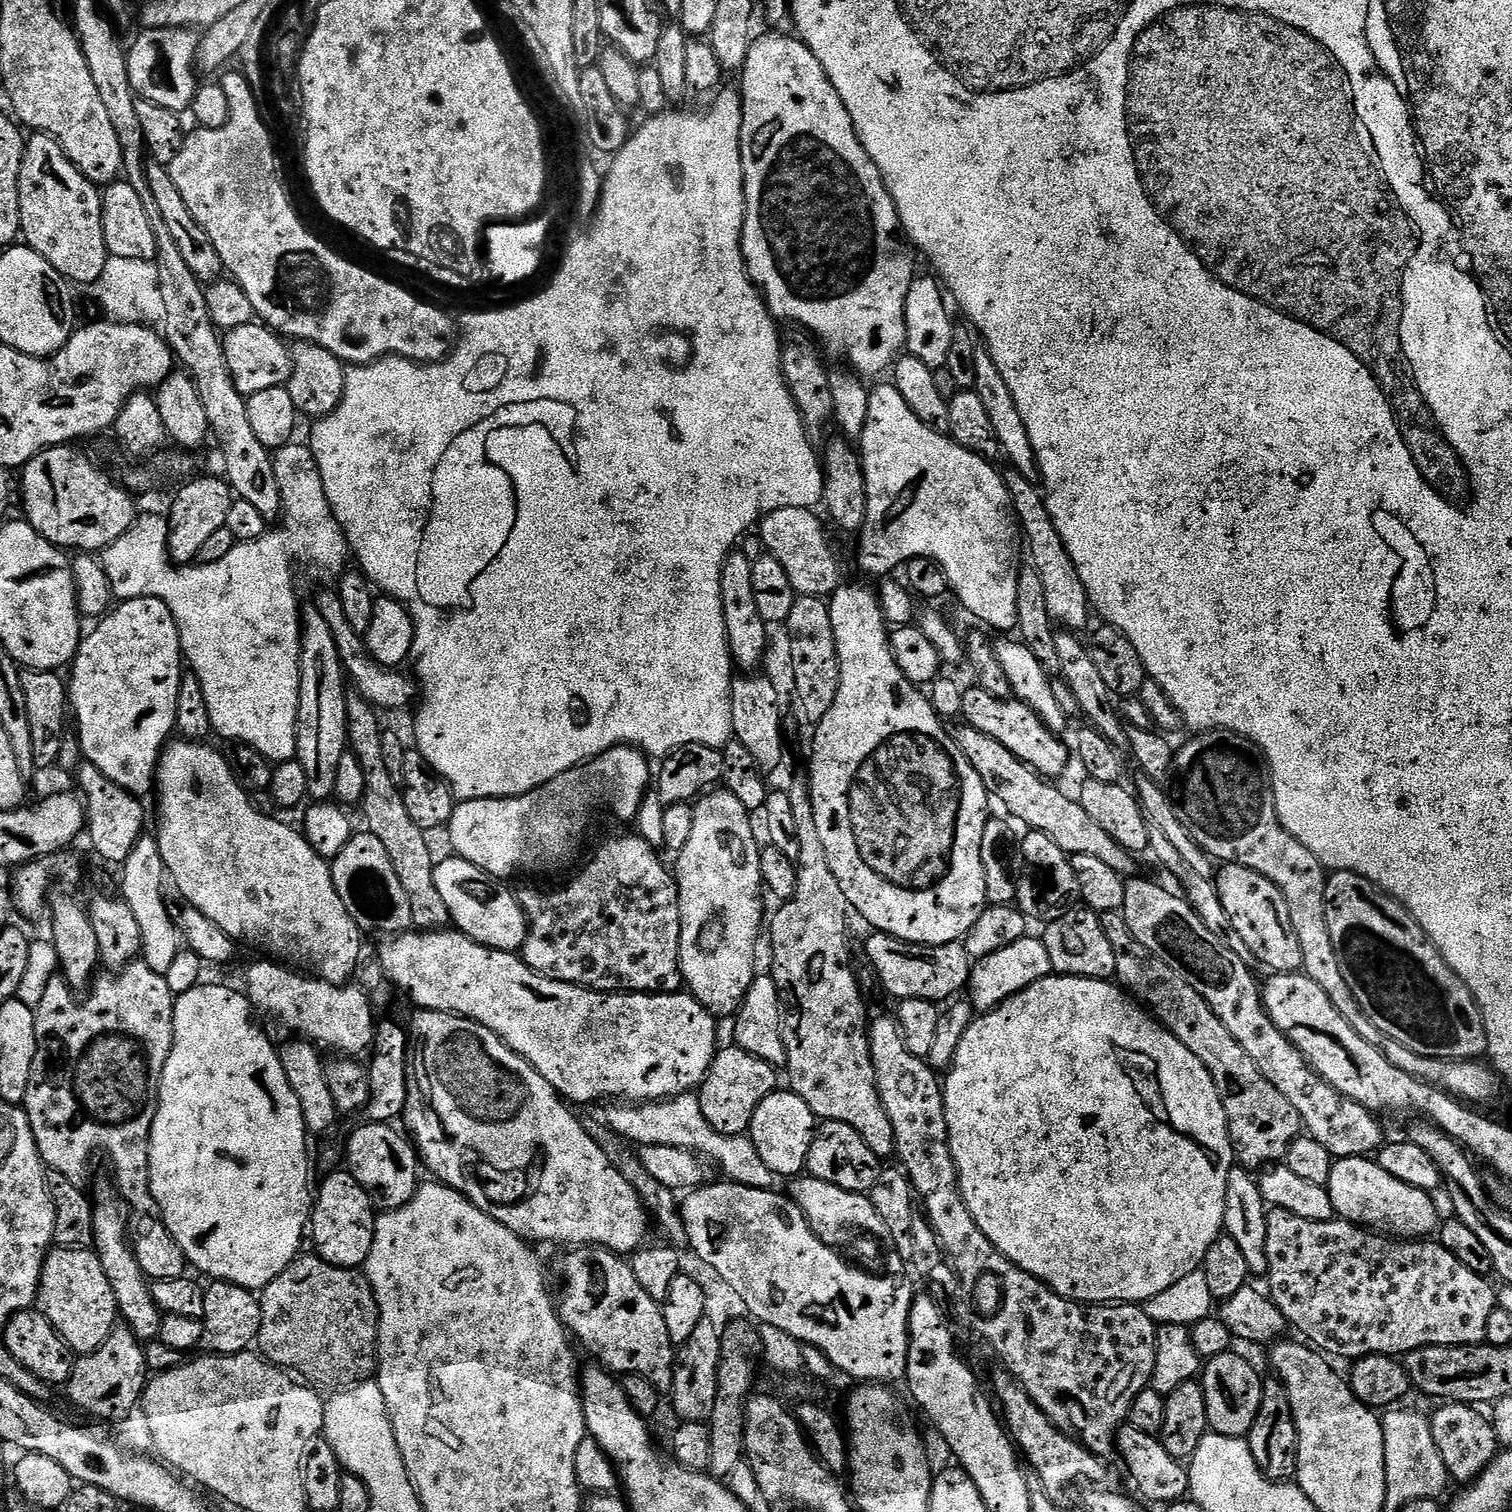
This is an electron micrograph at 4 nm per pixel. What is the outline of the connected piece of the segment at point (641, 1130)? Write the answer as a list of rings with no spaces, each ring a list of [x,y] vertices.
[[[699,1095],[673,1096],[671,1100],[620,1107],[628,1108],[618,1109],[610,1119],[610,1124],[619,1137],[623,1137],[633,1145],[657,1144],[671,1148],[685,1148],[691,1152],[703,1154],[705,1157],[713,1156],[716,1160],[724,1160],[720,1168],[728,1175],[725,1177],[729,1181],[745,1184],[751,1188],[771,1189],[773,1187],[774,1173],[768,1169],[766,1162],[762,1162],[758,1150],[752,1146],[751,1139],[747,1135],[723,1136],[718,1134],[718,1130],[714,1130],[702,1114]]]

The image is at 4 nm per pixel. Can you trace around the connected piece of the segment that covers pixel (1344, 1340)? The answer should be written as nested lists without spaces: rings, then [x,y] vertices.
[[[1272,1208],[1268,1213],[1268,1229],[1266,1230],[1266,1254],[1268,1255],[1268,1274],[1266,1283],[1269,1284],[1272,1301],[1282,1310],[1293,1329],[1301,1332],[1305,1341],[1311,1342],[1321,1353],[1332,1356],[1349,1356],[1349,1361],[1355,1362],[1361,1356],[1395,1356],[1425,1348],[1426,1346],[1458,1346],[1459,1344],[1483,1344],[1487,1341],[1487,1323],[1490,1314],[1497,1305],[1497,1289],[1488,1285],[1483,1275],[1475,1273],[1470,1266],[1459,1261],[1459,1258],[1439,1242],[1419,1240],[1401,1240],[1377,1234],[1348,1220],[1333,1218],[1326,1222],[1310,1222],[1310,1218],[1298,1218],[1298,1214],[1290,1214],[1290,1210]]]

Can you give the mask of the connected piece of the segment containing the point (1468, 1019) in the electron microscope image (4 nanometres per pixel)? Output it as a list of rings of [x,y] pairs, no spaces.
[[[1332,872],[1326,879],[1326,922],[1342,966],[1342,978],[1346,978],[1346,986],[1350,986],[1366,1018],[1382,1034],[1390,1034],[1394,1042],[1402,1042],[1414,1054],[1435,1060],[1480,1060],[1487,1053],[1488,1031],[1474,994],[1396,897],[1353,872]]]

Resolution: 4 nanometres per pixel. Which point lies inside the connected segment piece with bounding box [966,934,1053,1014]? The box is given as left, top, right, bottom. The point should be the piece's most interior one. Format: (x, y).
(994, 979)

